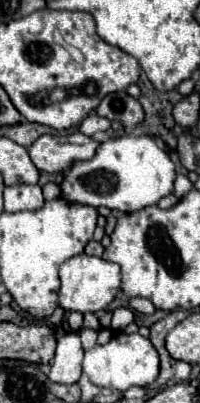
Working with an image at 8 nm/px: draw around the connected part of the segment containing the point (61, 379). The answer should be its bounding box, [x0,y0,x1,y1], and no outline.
[48,333,82,385]

